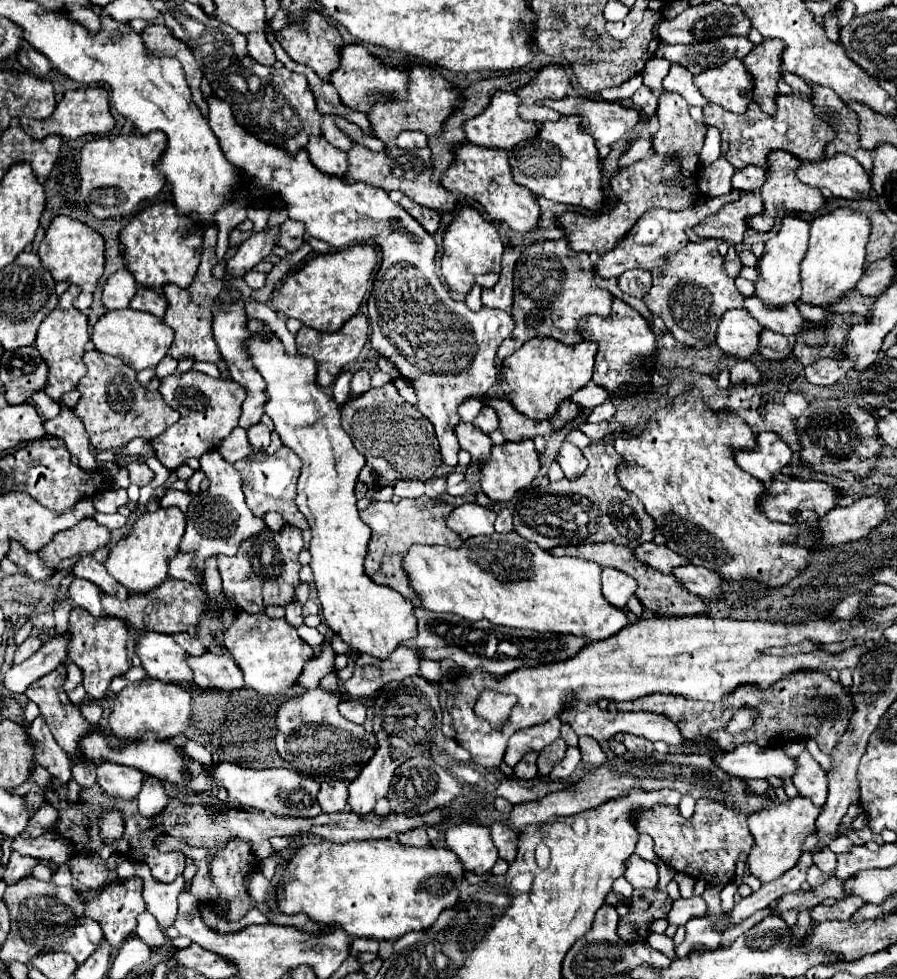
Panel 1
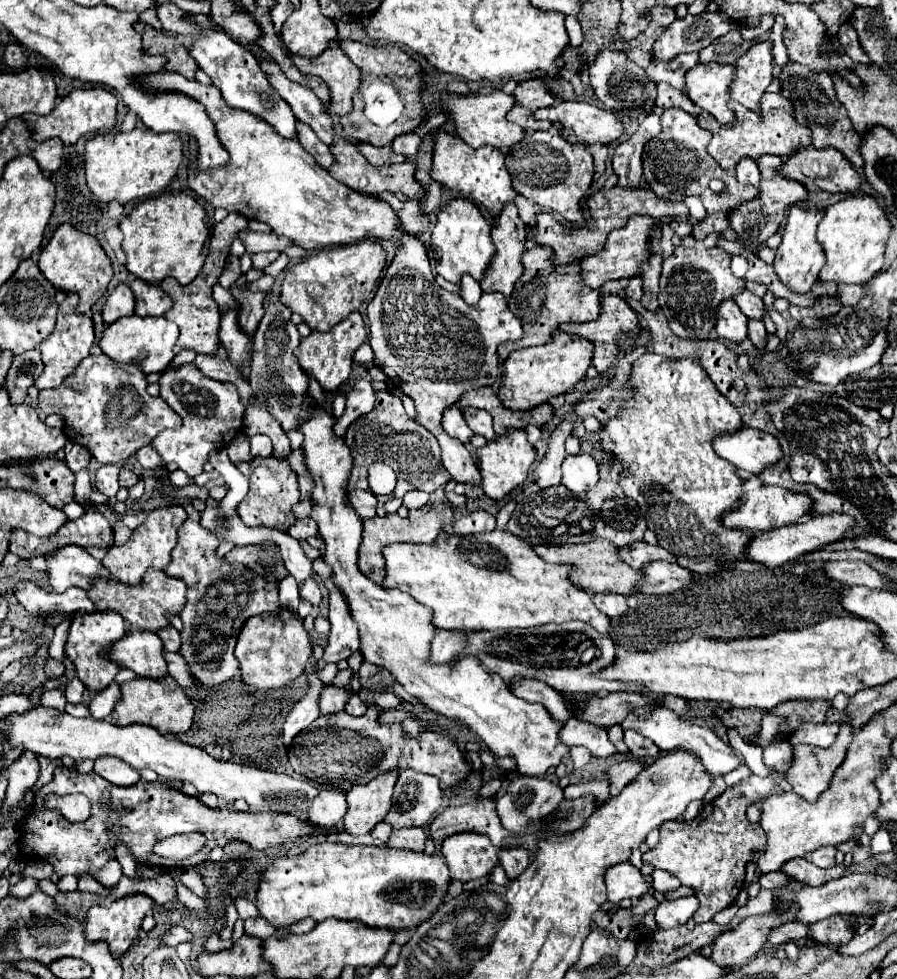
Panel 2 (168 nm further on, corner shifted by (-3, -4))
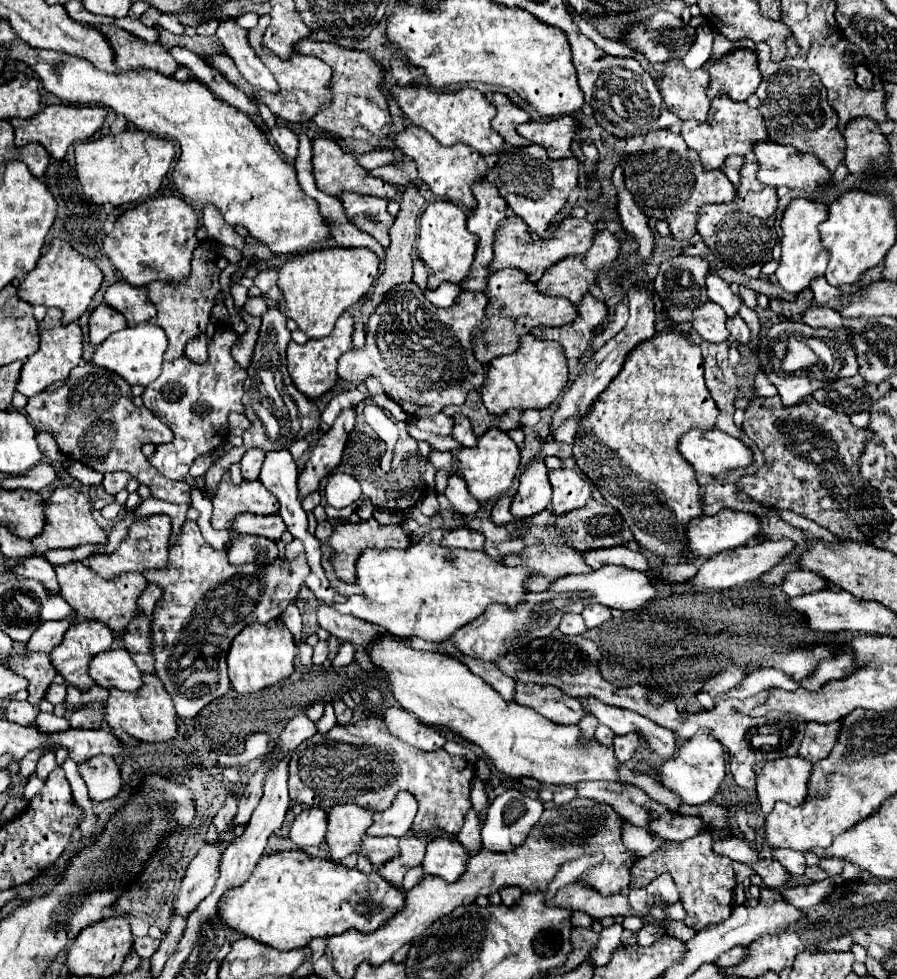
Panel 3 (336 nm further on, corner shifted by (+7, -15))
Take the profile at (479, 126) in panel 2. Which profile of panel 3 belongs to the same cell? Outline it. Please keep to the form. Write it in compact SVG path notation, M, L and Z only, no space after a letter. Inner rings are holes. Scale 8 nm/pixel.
M393 86L393 96L397 98L401 110L405 112L405 116L425 128L427 132L431 132L435 136L435 140L443 146L453 146L453 144L467 144L471 148L475 148L481 156L489 156L489 154L497 154L503 146L501 136L491 128L491 120L495 118L495 108L493 104L479 92L473 88L461 88L457 94L441 94L441 92L433 92L427 88L419 88L419 86L411 86L411 88L403 88L403 86Z

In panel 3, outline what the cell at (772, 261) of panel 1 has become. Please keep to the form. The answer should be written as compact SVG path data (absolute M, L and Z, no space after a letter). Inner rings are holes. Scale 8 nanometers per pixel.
M807 198L793 200L783 214L783 220L781 220L781 228L783 228L781 250L783 252L781 252L781 260L779 260L779 268L775 276L777 276L779 286L789 294L799 294L801 290L809 288L813 278L825 274L827 256L825 256L825 248L821 244L819 230L817 230L817 226L825 220L825 216L827 216L827 206L807 200Z

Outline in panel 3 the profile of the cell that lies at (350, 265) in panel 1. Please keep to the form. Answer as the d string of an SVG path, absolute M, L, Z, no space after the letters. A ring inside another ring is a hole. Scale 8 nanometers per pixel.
M321 248L295 256L279 270L279 288L283 292L283 312L297 322L299 330L319 340L331 334L335 322L349 306L357 304L379 274L379 258L369 248Z

